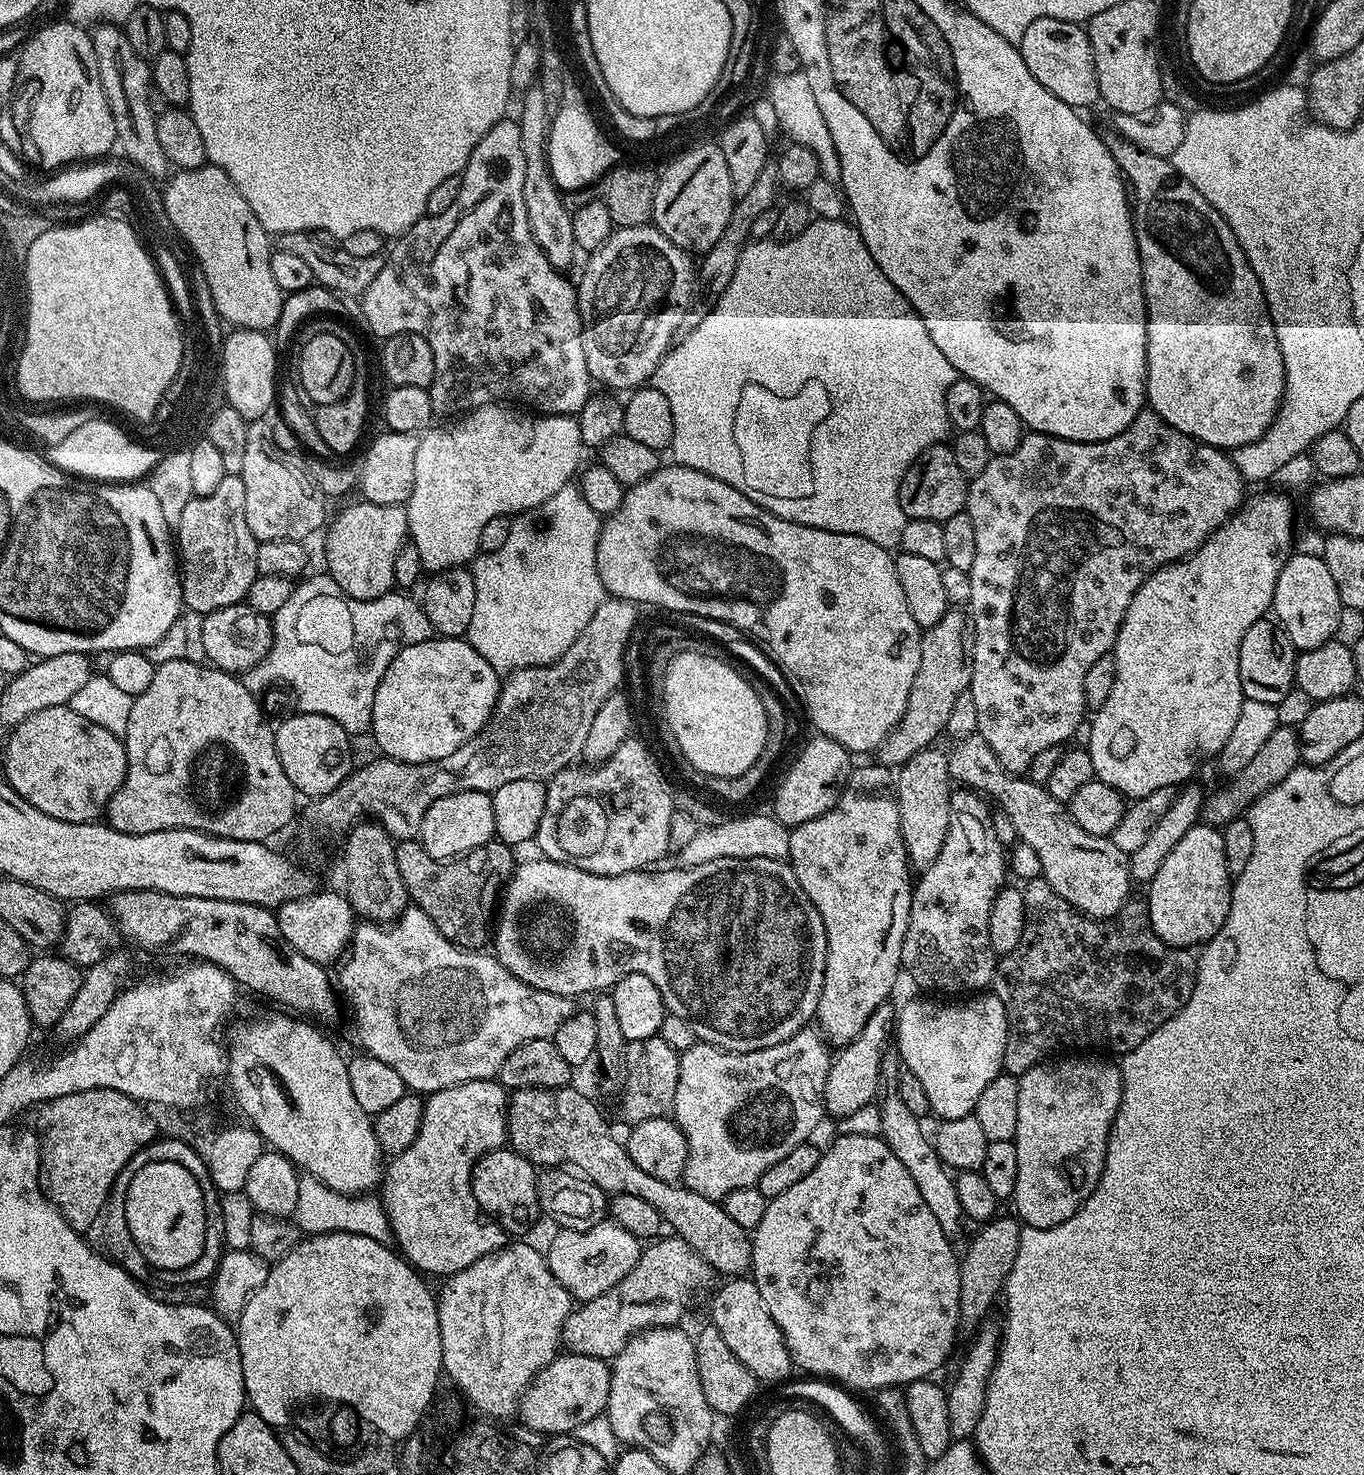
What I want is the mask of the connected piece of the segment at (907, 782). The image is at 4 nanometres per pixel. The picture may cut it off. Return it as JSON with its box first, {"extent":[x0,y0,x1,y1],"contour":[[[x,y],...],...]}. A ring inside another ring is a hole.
{"extent":[894,746,954,870],"contour":[[[936,746],[922,749],[914,754],[914,758],[901,764],[894,776],[902,842],[906,846],[908,863],[916,870],[928,868],[930,862],[938,858],[938,850],[942,850],[942,842],[946,842],[946,830],[950,826],[950,798],[954,781],[948,773],[948,757],[938,749]]]}

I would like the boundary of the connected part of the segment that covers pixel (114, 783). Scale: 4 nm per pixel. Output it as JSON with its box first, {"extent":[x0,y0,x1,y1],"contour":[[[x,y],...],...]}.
{"extent":[3,706,128,822],"contour":[[[50,706],[30,714],[3,748],[6,783],[30,806],[62,822],[99,821],[105,815],[108,799],[122,786],[128,769],[123,739],[110,730],[102,730],[102,726],[94,726],[71,706]]]}

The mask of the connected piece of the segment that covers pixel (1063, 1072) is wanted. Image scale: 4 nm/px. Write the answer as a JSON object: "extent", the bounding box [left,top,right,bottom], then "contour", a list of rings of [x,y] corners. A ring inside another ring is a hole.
{"extent":[1011,1059,1120,1228],"contour":[[[1061,1059],[1057,1064],[1041,1062],[1034,1068],[1028,1069],[1018,1080],[1018,1126],[1014,1143],[1018,1150],[1018,1182],[1014,1186],[1011,1199],[1016,1203],[1015,1215],[1029,1228],[1053,1228],[1066,1218],[1070,1218],[1088,1199],[1088,1195],[1096,1188],[1100,1174],[1104,1171],[1104,1155],[1110,1147],[1110,1133],[1116,1118],[1116,1111],[1120,1108],[1120,1095],[1118,1094],[1118,1078],[1112,1068],[1099,1068],[1088,1064],[1072,1064]]]}

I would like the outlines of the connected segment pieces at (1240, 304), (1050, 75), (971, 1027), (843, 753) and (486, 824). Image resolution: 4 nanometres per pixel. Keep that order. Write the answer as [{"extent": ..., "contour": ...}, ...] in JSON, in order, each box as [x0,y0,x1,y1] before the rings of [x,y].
[{"extent":[1106,134,1286,450],"contour":[[[1119,134],[1109,135],[1106,140],[1110,154],[1114,162],[1119,166],[1120,171],[1131,191],[1134,193],[1134,211],[1132,214],[1132,227],[1136,229],[1136,245],[1140,255],[1140,265],[1142,266],[1142,286],[1144,287],[1144,305],[1148,321],[1146,322],[1146,362],[1148,363],[1148,377],[1144,383],[1146,393],[1146,404],[1151,411],[1158,413],[1164,421],[1174,430],[1194,438],[1200,444],[1209,444],[1221,450],[1235,450],[1258,442],[1266,434],[1266,430],[1276,420],[1276,412],[1280,409],[1280,402],[1284,398],[1284,387],[1286,386],[1286,374],[1284,373],[1284,363],[1282,362],[1282,350],[1278,350],[1278,334],[1274,330],[1274,322],[1268,313],[1268,303],[1264,297],[1262,286],[1250,266],[1250,262],[1244,257],[1242,246],[1238,246],[1238,238],[1234,238],[1234,230],[1176,172],[1176,167],[1165,157],[1155,156],[1138,146],[1134,146]]]},{"extent":[1018,18,1100,110],"contour":[[[1038,18],[1026,26],[1018,47],[1026,66],[1030,66],[1030,74],[1034,74],[1054,98],[1062,98],[1062,102],[1077,110],[1085,110],[1100,100],[1087,27],[1062,18]]]},{"extent":[894,994,1009,1121],"contour":[[[980,994],[965,1000],[968,1000],[965,1004],[948,1004],[945,1008],[940,1004],[927,1004],[924,1000],[912,1000],[898,1012],[894,1024],[894,1044],[896,1040],[899,1059],[903,1067],[912,1072],[918,1082],[922,1082],[926,1098],[930,1098],[931,1115],[940,1116],[941,1121],[969,1115],[975,1109],[982,1090],[990,1086],[995,1076],[1001,1075],[1004,1063],[1004,1043],[1008,1041],[1009,1021],[1005,1001],[996,994]]]},{"extent":[771,735,850,826],"contour":[[[813,735],[813,740],[796,756],[796,761],[788,768],[780,789],[776,792],[776,801],[771,811],[787,826],[810,822],[826,814],[838,802],[841,791],[850,775],[850,753],[838,742],[828,736]]]},{"extent":[418,792,495,862],"contour":[[[459,792],[446,794],[446,798],[438,798],[438,802],[434,802],[430,810],[426,810],[426,818],[422,818],[418,843],[430,858],[441,862],[452,862],[457,858],[467,857],[475,848],[487,844],[495,835],[491,795],[486,792]]]}]

